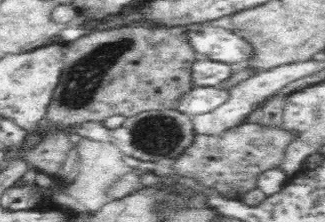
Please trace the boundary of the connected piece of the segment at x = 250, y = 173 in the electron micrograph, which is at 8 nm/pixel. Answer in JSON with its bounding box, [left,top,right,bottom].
[171,122,294,195]

